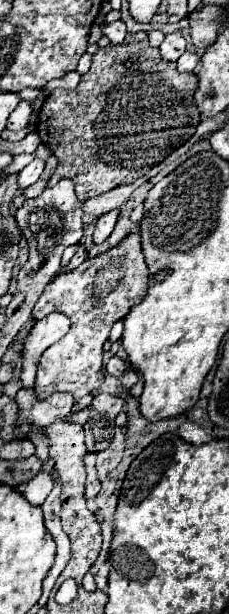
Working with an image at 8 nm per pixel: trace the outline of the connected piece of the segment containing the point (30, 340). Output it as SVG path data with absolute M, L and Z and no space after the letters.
M53 312L43 320L37 320L31 332L25 336L25 348L23 348L23 370L21 370L21 382L23 388L31 388L35 384L35 370L39 364L41 354L69 332L69 318L65 314Z

